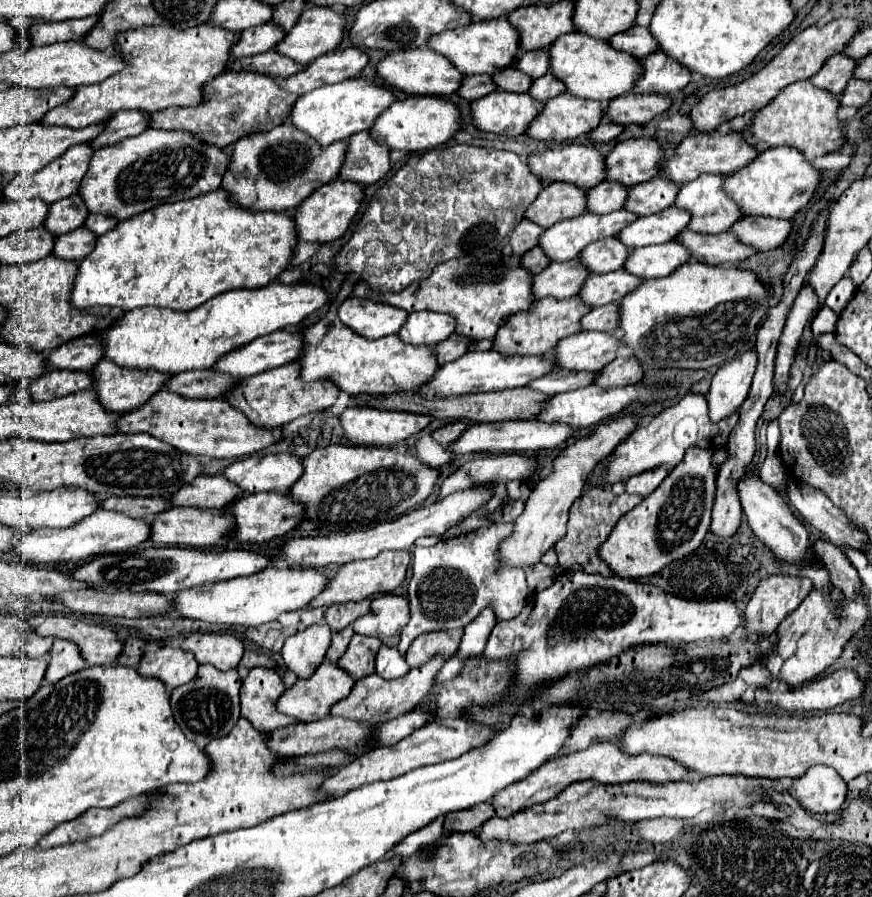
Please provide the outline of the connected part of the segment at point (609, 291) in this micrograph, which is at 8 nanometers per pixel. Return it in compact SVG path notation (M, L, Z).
M612 271L604 275L590 275L584 285L580 287L578 297L588 307L600 307L614 301L620 301L626 293L630 293L634 287L638 287L638 279L634 275L628 275L626 271Z

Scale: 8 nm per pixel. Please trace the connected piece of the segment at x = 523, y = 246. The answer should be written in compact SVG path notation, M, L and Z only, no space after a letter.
M522 219L520 225L516 225L516 229L510 235L510 247L514 249L516 255L524 255L532 247L536 247L536 241L542 233L544 233L544 229L540 225L536 225L528 219Z

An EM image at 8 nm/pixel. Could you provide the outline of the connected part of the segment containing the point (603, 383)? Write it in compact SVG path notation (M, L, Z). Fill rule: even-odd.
M620 346L614 361L598 371L592 385L602 389L626 387L638 383L642 379L642 373L644 371L640 367L640 361L634 357L633 351L626 346Z

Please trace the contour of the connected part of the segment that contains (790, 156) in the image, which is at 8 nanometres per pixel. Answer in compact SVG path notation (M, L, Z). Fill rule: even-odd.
M772 147L760 151L758 157L746 167L734 171L732 175L724 175L722 187L740 211L744 211L744 215L792 219L802 207L806 207L818 181L820 173L804 159L800 151L794 151L792 147Z

